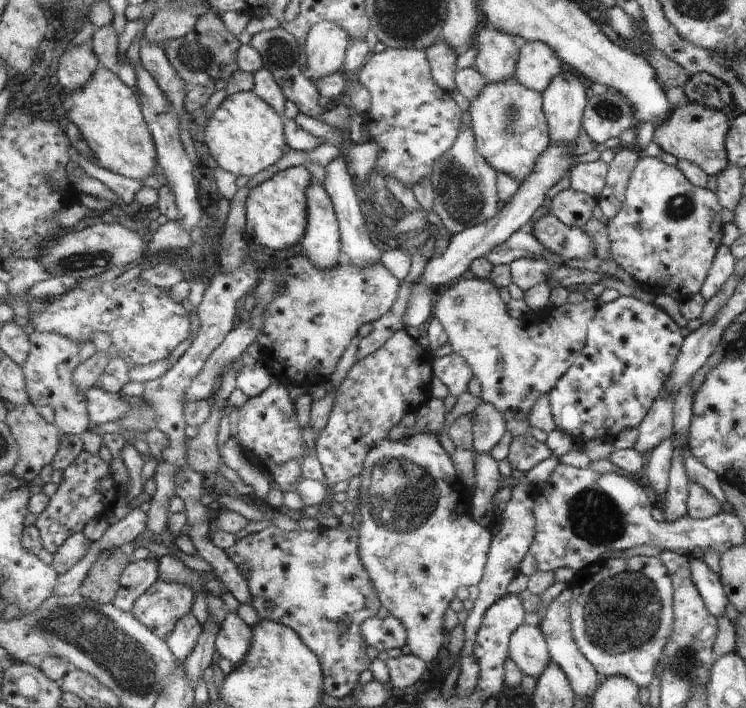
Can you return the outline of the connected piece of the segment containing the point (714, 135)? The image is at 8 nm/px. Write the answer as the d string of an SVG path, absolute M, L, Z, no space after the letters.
M688 101L683 106L674 106L667 122L654 128L653 141L676 160L687 160L699 166L707 176L715 176L729 164L725 145L729 129L722 110Z

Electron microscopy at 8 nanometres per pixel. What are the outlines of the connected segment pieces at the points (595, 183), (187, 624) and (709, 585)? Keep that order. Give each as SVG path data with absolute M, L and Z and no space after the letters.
M602 161L579 163L572 168L570 188L598 199L607 184L609 166Z
M189 612L187 616L178 619L173 632L166 638L166 641L179 660L187 660L202 631L203 625L199 623L197 616Z
M690 558L688 562L691 582L697 587L707 610L713 618L721 618L728 600L719 577L701 559Z

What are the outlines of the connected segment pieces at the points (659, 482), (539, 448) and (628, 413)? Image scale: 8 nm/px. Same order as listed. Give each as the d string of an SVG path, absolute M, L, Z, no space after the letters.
M672 438L663 440L655 450L652 450L647 462L646 475L650 486L659 499L669 490L671 452L673 452Z
M532 435L514 438L510 444L510 451L508 458L510 466L524 472L554 455L546 442L537 441Z
M623 295L598 307L587 334L583 352L549 393L557 429L567 432L580 446L596 438L613 438L621 430L637 428L645 420L671 378L671 366L683 340L679 328L665 309L653 305L653 302L647 304Z

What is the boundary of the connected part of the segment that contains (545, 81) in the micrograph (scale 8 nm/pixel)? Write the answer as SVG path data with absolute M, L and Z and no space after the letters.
M527 41L520 48L519 58L517 58L517 72L515 72L516 80L519 80L527 88L537 90L540 93L545 92L551 85L551 80L557 78L561 72L563 72L563 61L549 44L539 41Z

